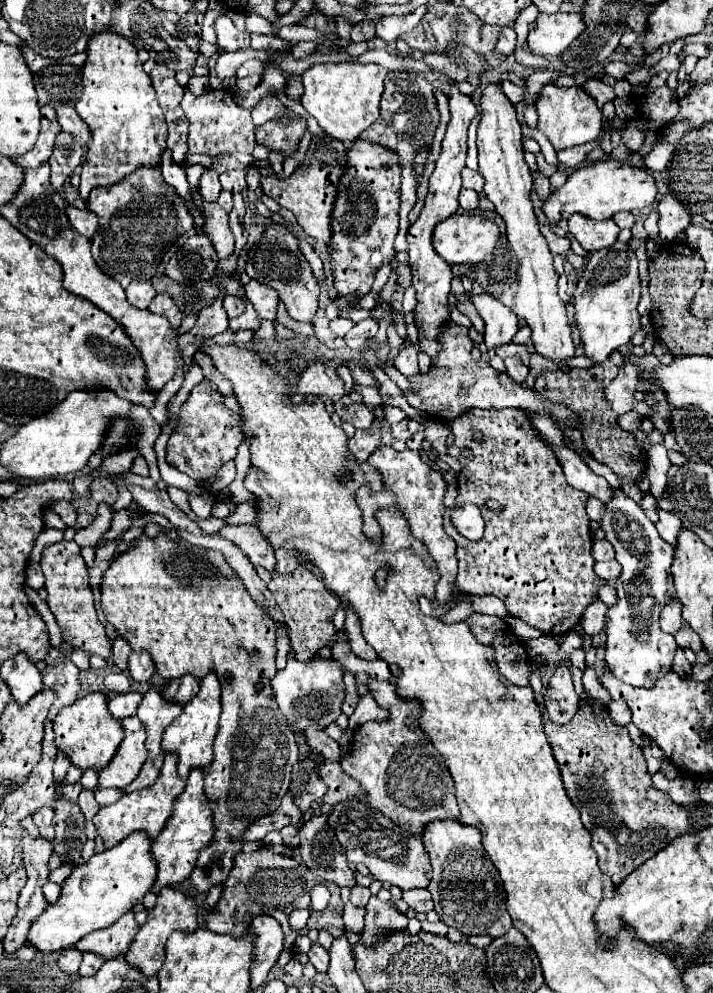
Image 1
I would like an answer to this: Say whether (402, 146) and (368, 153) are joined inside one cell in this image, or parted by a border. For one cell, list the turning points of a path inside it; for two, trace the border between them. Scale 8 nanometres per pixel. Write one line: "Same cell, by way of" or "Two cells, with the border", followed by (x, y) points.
Two cells, with the border (358, 139), (368, 140), (373, 144), (383, 146), (383, 148), (387, 148), (387, 150), (390, 150), (399, 157), (401, 167), (399, 228)

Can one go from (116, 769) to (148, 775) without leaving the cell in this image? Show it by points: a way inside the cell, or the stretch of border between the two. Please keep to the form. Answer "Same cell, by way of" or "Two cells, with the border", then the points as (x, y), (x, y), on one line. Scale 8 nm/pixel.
Two cells, with the border (124, 789), (137, 778), (145, 760), (147, 760), (148, 752), (145, 746), (146, 728), (137, 716)

